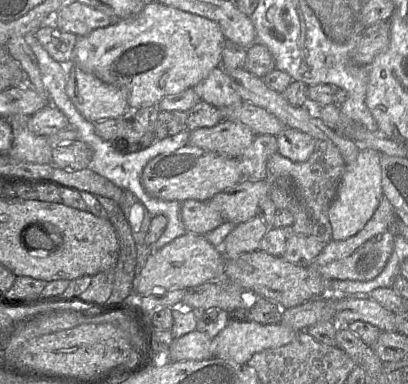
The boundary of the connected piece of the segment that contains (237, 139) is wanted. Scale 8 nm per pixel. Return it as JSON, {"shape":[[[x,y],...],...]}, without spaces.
{"shape":[[[223,119],[213,127],[195,129],[189,134],[189,145],[223,156],[239,158],[252,144],[256,134],[247,126]]]}

